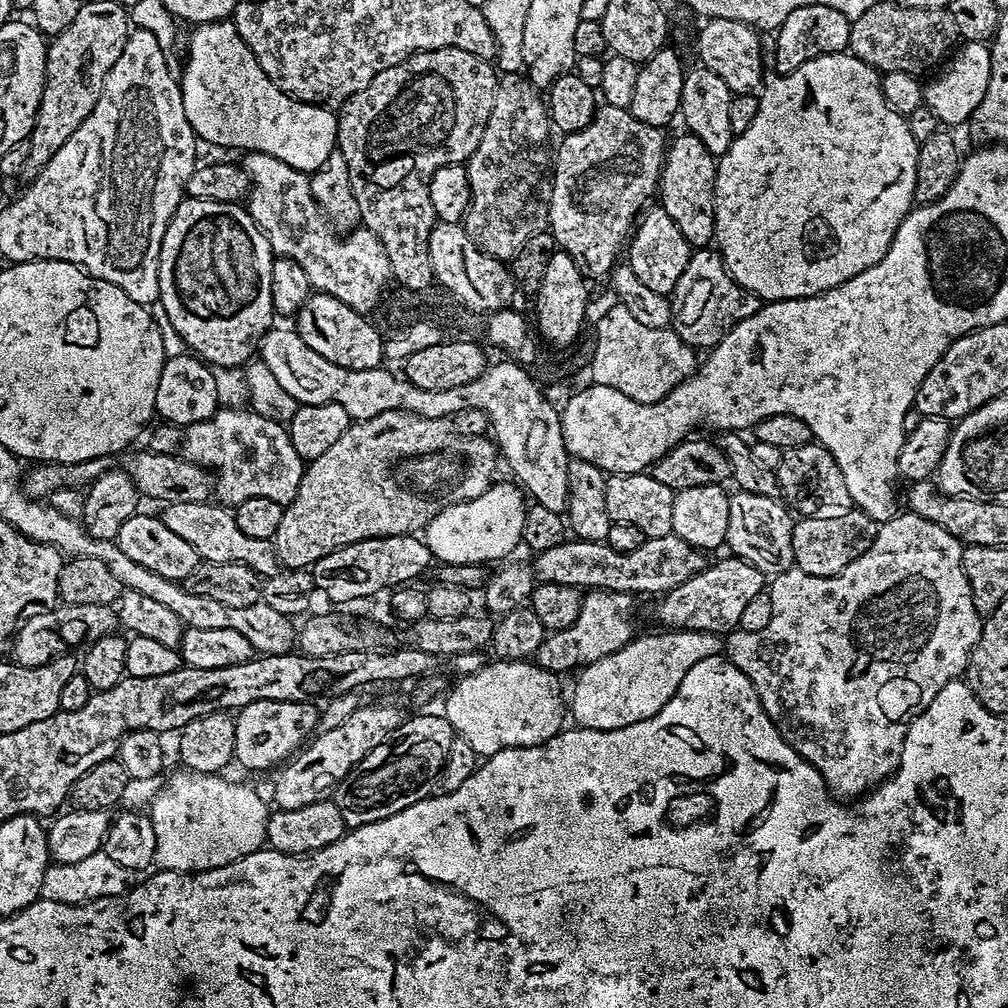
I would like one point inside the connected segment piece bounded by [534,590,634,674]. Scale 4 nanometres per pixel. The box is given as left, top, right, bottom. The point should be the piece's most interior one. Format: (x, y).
(604, 625)

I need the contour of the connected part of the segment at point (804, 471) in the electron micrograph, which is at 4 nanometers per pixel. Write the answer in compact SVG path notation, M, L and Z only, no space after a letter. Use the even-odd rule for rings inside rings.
M813 442L806 446L784 449L782 462L775 473L779 493L782 496L784 494L787 507L801 517L842 518L842 514L854 511L846 478L842 478L842 470L838 470L838 462L834 462L830 450L821 444Z

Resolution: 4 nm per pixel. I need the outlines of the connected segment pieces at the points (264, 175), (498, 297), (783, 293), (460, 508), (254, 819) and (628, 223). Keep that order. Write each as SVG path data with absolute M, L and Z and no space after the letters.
M249 152L243 158L245 160L242 160L242 167L251 182L249 194L246 198L246 207L251 214L251 217L254 218L256 224L259 225L261 231L263 231L267 240L270 242L273 253L276 256L289 257L291 260L297 261L298 264L302 266L302 270L306 271L306 278L310 278L313 289L326 292L332 297L338 298L340 302L346 303L346 305L350 306L356 312L370 314L383 299L383 296L389 287L392 274L392 271L390 270L390 260L386 255L385 247L382 246L377 236L363 226L353 229L345 236L335 233L332 225L329 223L328 219L324 217L324 213L320 211L320 207L316 203L316 199L313 196L311 177L307 173L297 170L296 167L288 166L286 162L274 158L273 155L262 154L261 152Z
M437 223L430 234L428 249L435 283L473 312L491 314L507 309L513 303L512 295L517 295L518 289L509 265L483 252L470 238L470 234L466 234L463 223Z
M844 52L822 56L819 60L807 60L798 70L777 75L772 88L765 87L758 106L758 118L742 135L735 137L732 147L719 157L716 165L716 238L715 247L724 260L724 267L746 290L750 290L761 301L801 300L803 296L817 296L834 286L842 286L850 278L862 274L870 266L884 260L884 253L890 250L894 234L898 234L901 220L913 209L914 190L918 178L918 154L920 142L911 133L910 126L886 104L879 83L881 73L869 68L866 62L846 58Z
M500 482L493 483L492 487L487 488L485 492L480 494L478 498L470 498L469 500L463 500L462 502L458 502L457 504L452 504L448 508L444 508L441 512L436 515L433 520L430 521L427 526L425 526L422 530L422 539L425 544L427 544L428 548L433 554L433 557L441 565L446 564L482 564L487 565L489 563L488 560L500 560L503 561L505 558L503 556L508 556L512 551L515 550L516 544L517 546L521 543L521 536L524 530L524 517L526 511L526 503L524 504L524 500L526 501L526 496L523 491L515 483L509 482L509 484L500 484Z
M179 771L161 786L160 793L152 800L150 815L156 839L157 869L166 872L209 872L265 847L270 808L264 805L263 798L254 789L235 784L232 780L223 780L225 777L220 774Z
M604 104L599 107L596 117L590 122L590 126L586 126L577 132L567 133L563 137L564 140L560 144L560 149L555 149L554 163L550 168L552 177L552 190L548 194L548 222L547 227L550 229L552 236L556 240L556 246L559 251L570 254L570 258L574 258L574 266L578 266L578 270L589 281L596 280L599 276L607 277L612 269L616 267L621 259L622 253L625 251L626 245L629 243L630 237L634 231L634 225L637 223L638 217L649 207L648 199L657 195L660 187L660 172L664 168L664 153L666 151L665 133L654 126L646 126L646 122L638 122L638 118L634 118L634 114L627 108L619 108L618 106L610 106Z

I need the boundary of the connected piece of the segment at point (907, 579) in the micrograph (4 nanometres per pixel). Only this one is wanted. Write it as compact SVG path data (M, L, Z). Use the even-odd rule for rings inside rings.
M911 510L901 511L894 519L879 525L876 530L876 537L866 550L846 570L842 570L836 576L815 576L806 574L801 568L792 567L782 574L771 577L770 587L767 589L770 602L774 602L774 618L763 630L753 632L741 632L733 630L726 636L726 656L732 661L746 678L754 686L754 690L760 699L760 705L766 710L766 714L776 724L776 729L786 738L788 745L800 755L803 760L810 762L822 774L822 778L828 784L828 791L837 797L856 796L860 798L869 790L887 780L897 768L900 767L904 739L908 733L908 727L912 719L946 686L946 682L959 680L965 675L968 660L972 656L974 646L980 637L980 626L982 618L978 610L974 610L974 598L970 594L970 582L966 582L966 570L962 570L962 554L964 548L960 541L954 538L942 526L930 522L926 518L916 516Z

